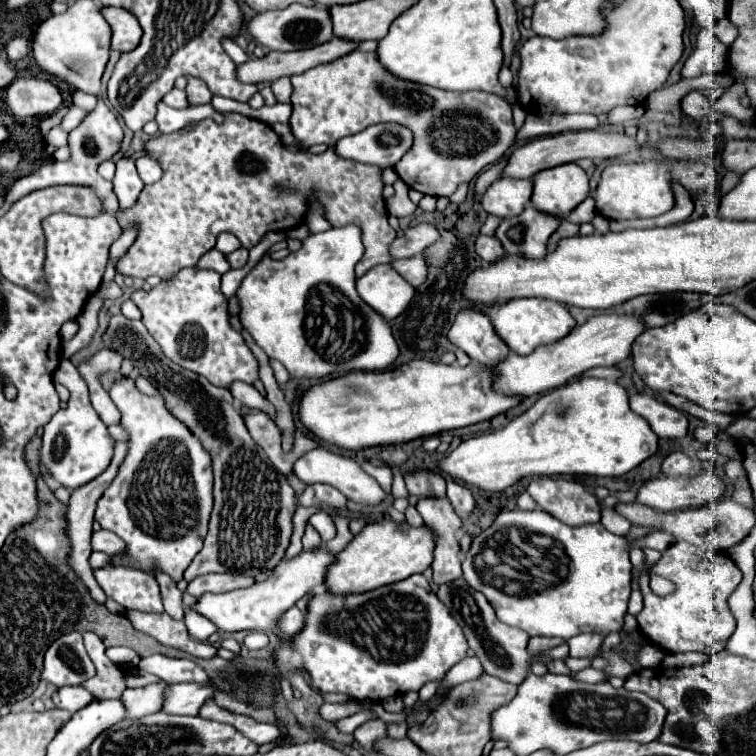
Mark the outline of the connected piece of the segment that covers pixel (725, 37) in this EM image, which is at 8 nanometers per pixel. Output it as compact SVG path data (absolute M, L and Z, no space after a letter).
M729 19L717 21L717 25L713 27L713 33L715 33L717 39L719 39L721 43L725 43L725 45L731 45L731 43L735 41L735 37L737 37L737 29L735 29L735 25L729 23Z

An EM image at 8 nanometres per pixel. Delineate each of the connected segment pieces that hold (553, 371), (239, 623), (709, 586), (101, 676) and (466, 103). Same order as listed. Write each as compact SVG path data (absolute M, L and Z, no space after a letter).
M627 313L593 315L583 325L577 325L575 333L565 335L561 341L537 347L531 355L509 355L503 363L495 365L493 369L499 375L495 381L495 389L499 389L505 395L529 397L535 393L561 387L571 377L581 375L583 371L589 371L593 367L613 367L631 353L631 345L645 329L647 327L639 315Z
M325 545L311 551L301 551L293 559L283 559L265 581L231 593L219 593L219 595L207 593L199 599L199 603L193 609L205 615L207 619L211 619L221 631L267 631L281 637L283 633L275 627L279 615L283 615L307 593L315 591L315 587L323 585L327 569L335 561L337 561L337 555L331 553Z
M675 541L669 545L661 559L653 565L651 573L669 579L675 585L671 595L655 595L649 587L649 573L641 575L639 585L643 591L645 607L637 615L639 633L663 651L669 653L719 653L725 649L729 637L735 631L735 617L729 611L727 599L741 583L739 567L725 553L707 553L685 541Z
M83 633L87 653L97 669L95 677L83 683L85 689L89 689L95 699L119 699L119 695L125 691L123 689L123 667L115 665L107 655L105 655L105 645L95 637L95 633Z
M353 51L343 59L293 75L291 83L293 83L293 95L291 95L293 113L289 125L295 139L303 147L311 147L317 143L335 145L341 137L355 135L375 123L399 123L411 129L413 145L405 153L405 157L397 161L395 171L407 183L407 187L425 195L433 195L433 197L453 195L457 185L471 183L483 171L483 167L501 159L503 153L507 151L507 143L511 143L513 115L511 115L511 105L505 99L499 99L497 95L485 91L453 93L453 91L443 91L429 85L399 79L379 63L375 51L373 53Z

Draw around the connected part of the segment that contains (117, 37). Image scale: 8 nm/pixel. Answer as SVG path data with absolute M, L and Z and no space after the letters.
M105 7L103 17L111 25L113 31L113 41L111 47L117 51L133 51L143 35L143 29L133 13L127 9L117 9L117 7Z

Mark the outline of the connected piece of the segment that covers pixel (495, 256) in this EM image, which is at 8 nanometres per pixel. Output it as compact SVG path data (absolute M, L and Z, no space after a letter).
M479 235L477 243L475 243L475 251L481 257L485 267L499 261L499 259L503 259L503 255L505 255L503 245L495 237L489 237L489 235Z

